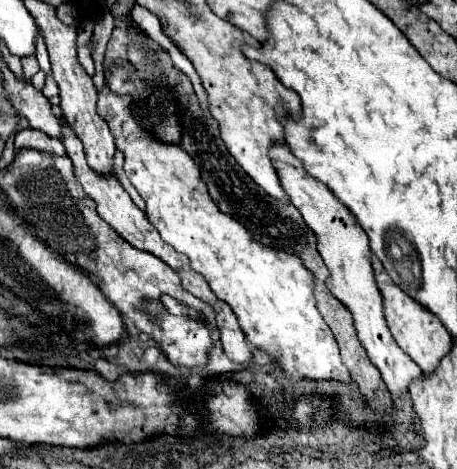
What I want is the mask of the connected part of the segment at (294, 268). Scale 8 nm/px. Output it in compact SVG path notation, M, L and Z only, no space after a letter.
M108 84L102 90L98 90L98 114L108 124L116 140L116 148L124 152L126 176L130 178L138 194L144 198L146 218L160 232L162 240L174 246L176 252L182 252L188 256L190 266L206 278L206 282L210 284L210 290L232 308L248 342L260 350L266 350L270 356L274 356L290 380L312 378L312 380L352 382L348 368L340 360L334 334L330 332L328 324L324 322L324 318L320 316L316 308L316 300L312 296L312 284L314 284L312 274L304 268L304 264L300 264L296 256L286 254L280 248L264 246L262 242L254 240L254 236L242 224L238 224L238 220L220 212L218 204L210 198L208 188L204 180L200 178L200 170L196 168L194 160L178 144L164 144L152 138L144 130L144 126L136 122L136 116L130 110L130 104L132 104L130 96L114 94L108 88Z

